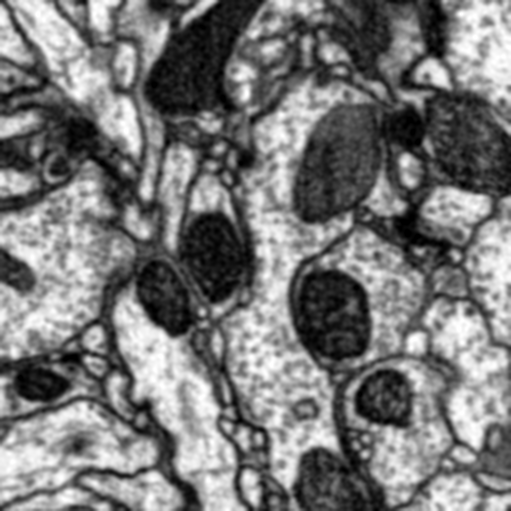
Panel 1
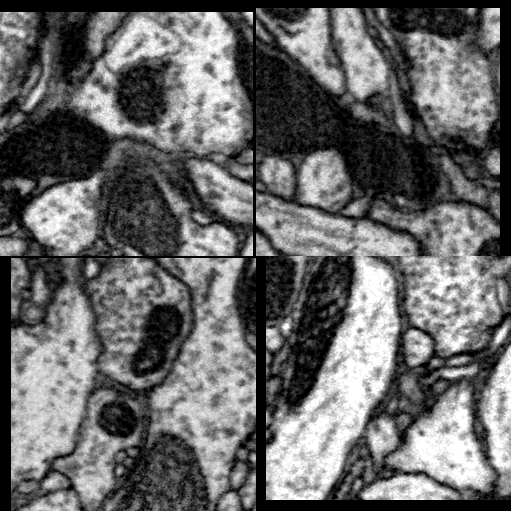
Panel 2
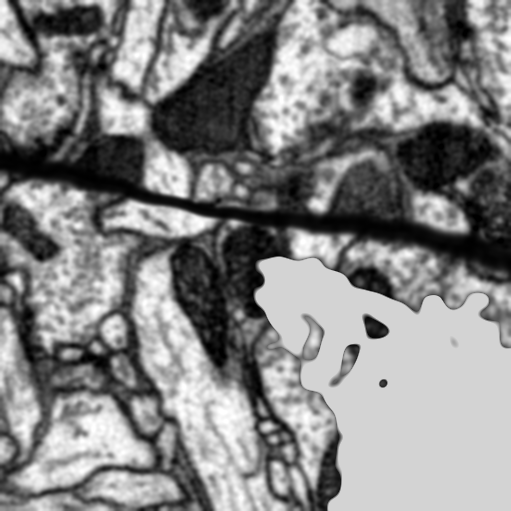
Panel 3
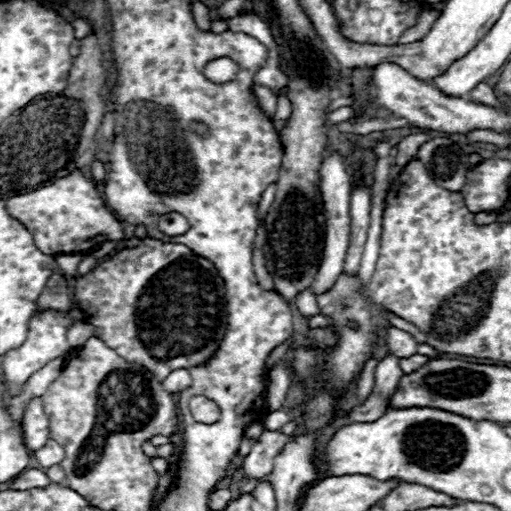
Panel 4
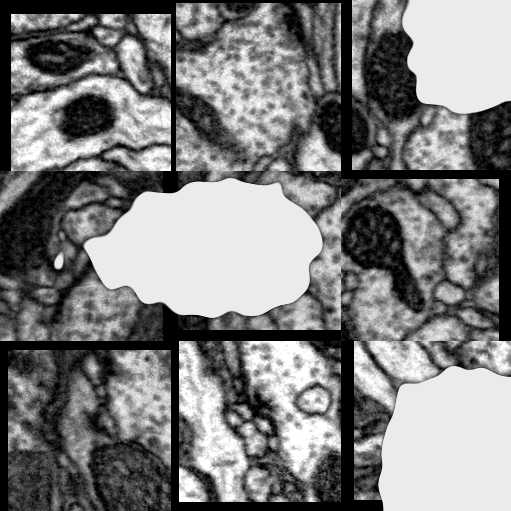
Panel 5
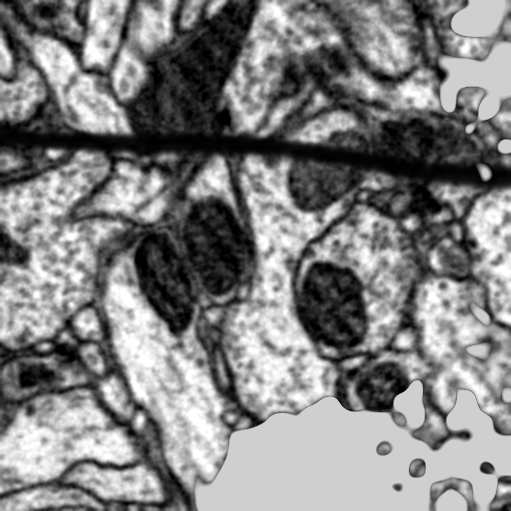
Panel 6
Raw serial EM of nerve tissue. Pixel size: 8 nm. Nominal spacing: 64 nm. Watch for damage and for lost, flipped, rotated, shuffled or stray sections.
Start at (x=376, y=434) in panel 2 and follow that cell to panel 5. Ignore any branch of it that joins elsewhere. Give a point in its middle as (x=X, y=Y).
(x=131, y=52)

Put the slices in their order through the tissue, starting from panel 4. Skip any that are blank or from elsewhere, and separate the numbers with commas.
4, 5, 1, 6, 3, 2

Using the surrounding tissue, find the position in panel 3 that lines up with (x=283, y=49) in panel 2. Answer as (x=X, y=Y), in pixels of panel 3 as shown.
(x=207, y=57)

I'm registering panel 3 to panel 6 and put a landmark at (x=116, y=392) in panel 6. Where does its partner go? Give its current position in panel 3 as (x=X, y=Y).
(x=150, y=398)

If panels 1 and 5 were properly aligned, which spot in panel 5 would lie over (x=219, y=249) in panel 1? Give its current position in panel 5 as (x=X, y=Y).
(x=401, y=78)

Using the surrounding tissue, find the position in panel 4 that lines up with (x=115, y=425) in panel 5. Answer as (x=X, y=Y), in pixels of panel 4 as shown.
(x=62, y=76)

